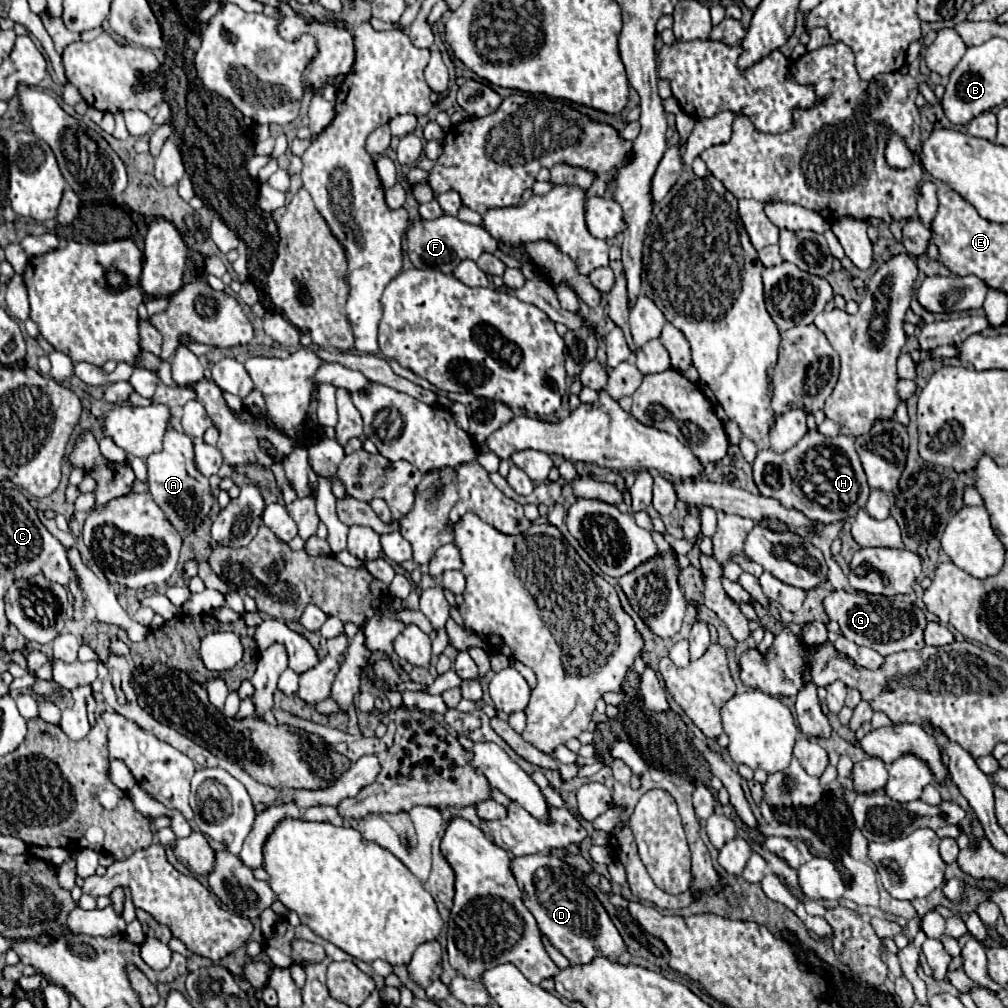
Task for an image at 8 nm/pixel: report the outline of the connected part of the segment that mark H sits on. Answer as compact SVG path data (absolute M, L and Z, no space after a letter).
M818 432L806 434L796 446L784 454L760 450L754 464L754 482L762 496L776 498L784 506L804 510L804 514L822 524L852 518L866 506L870 488L856 454L854 442L844 436L824 438Z

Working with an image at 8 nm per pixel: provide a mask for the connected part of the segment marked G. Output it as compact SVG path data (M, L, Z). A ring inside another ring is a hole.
M834 590L824 598L826 614L840 624L840 632L854 644L874 648L882 656L902 650L922 650L922 632L926 626L924 612L914 604L904 604L902 600L892 600L886 596L868 596L862 592Z

